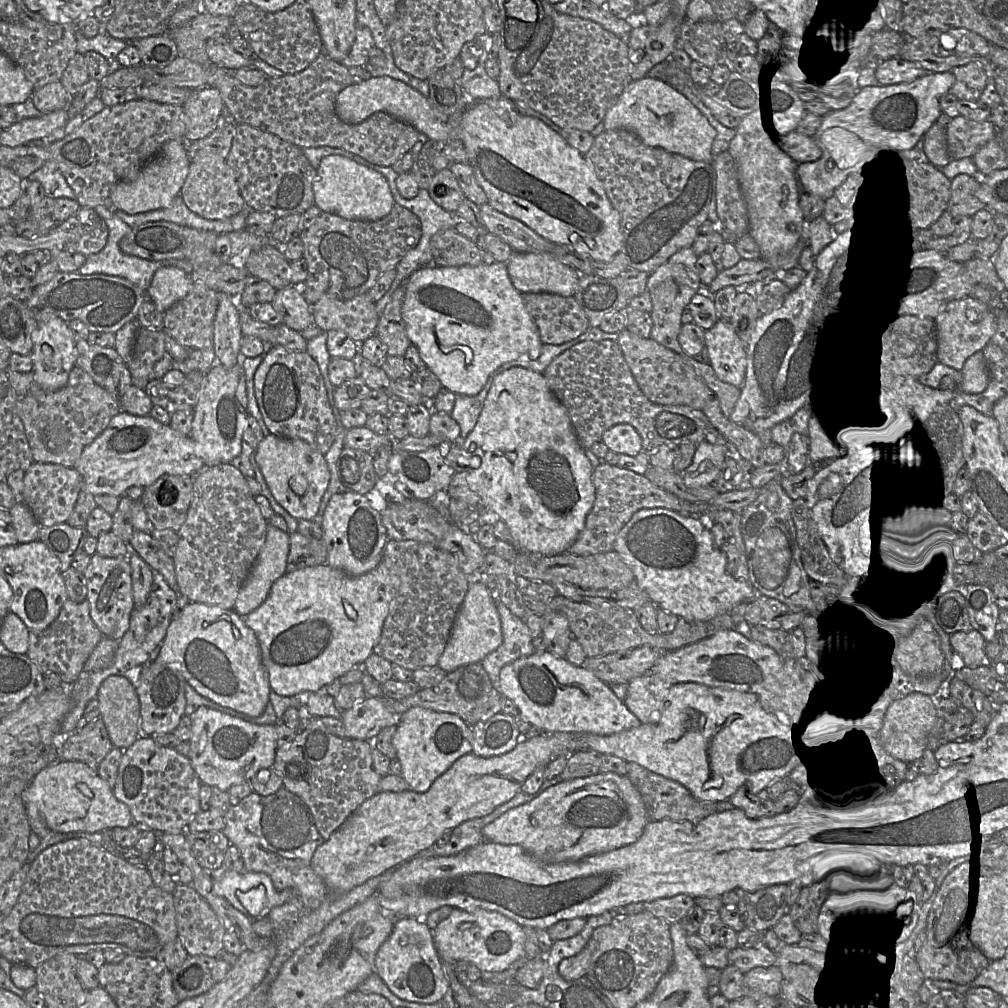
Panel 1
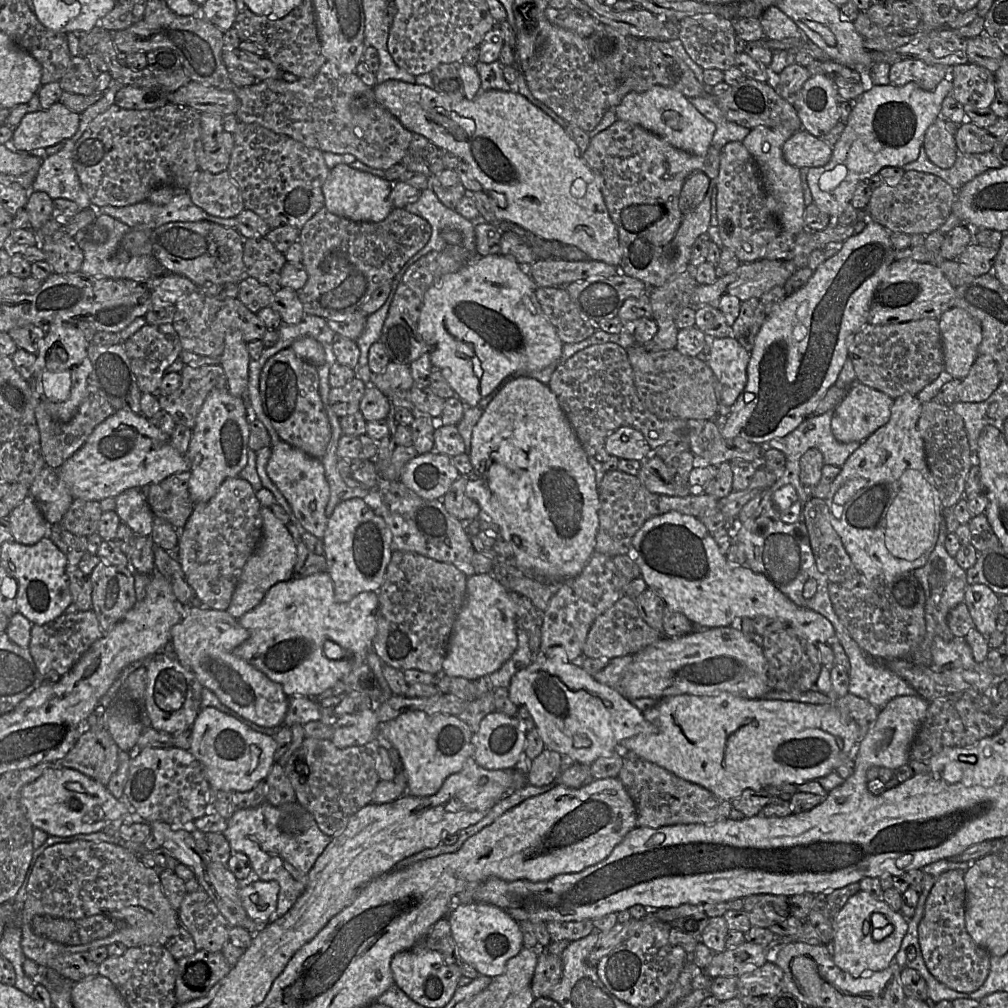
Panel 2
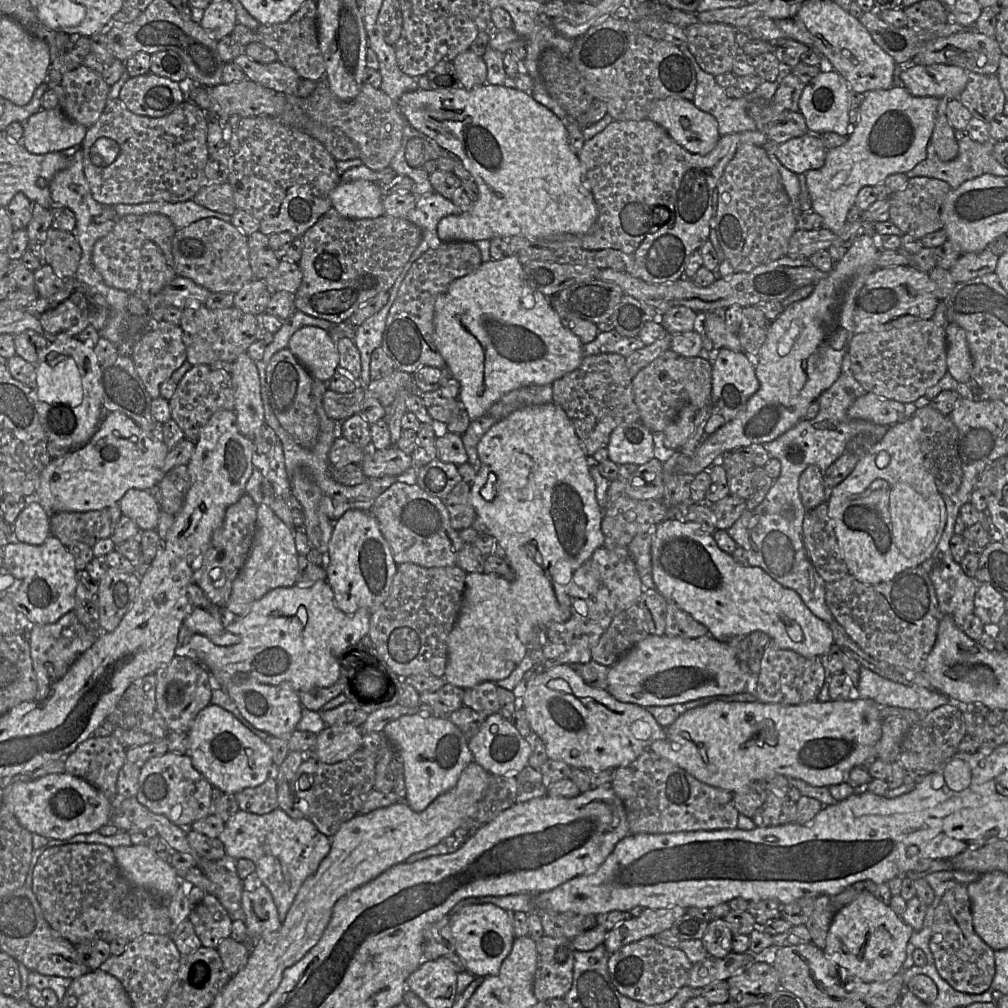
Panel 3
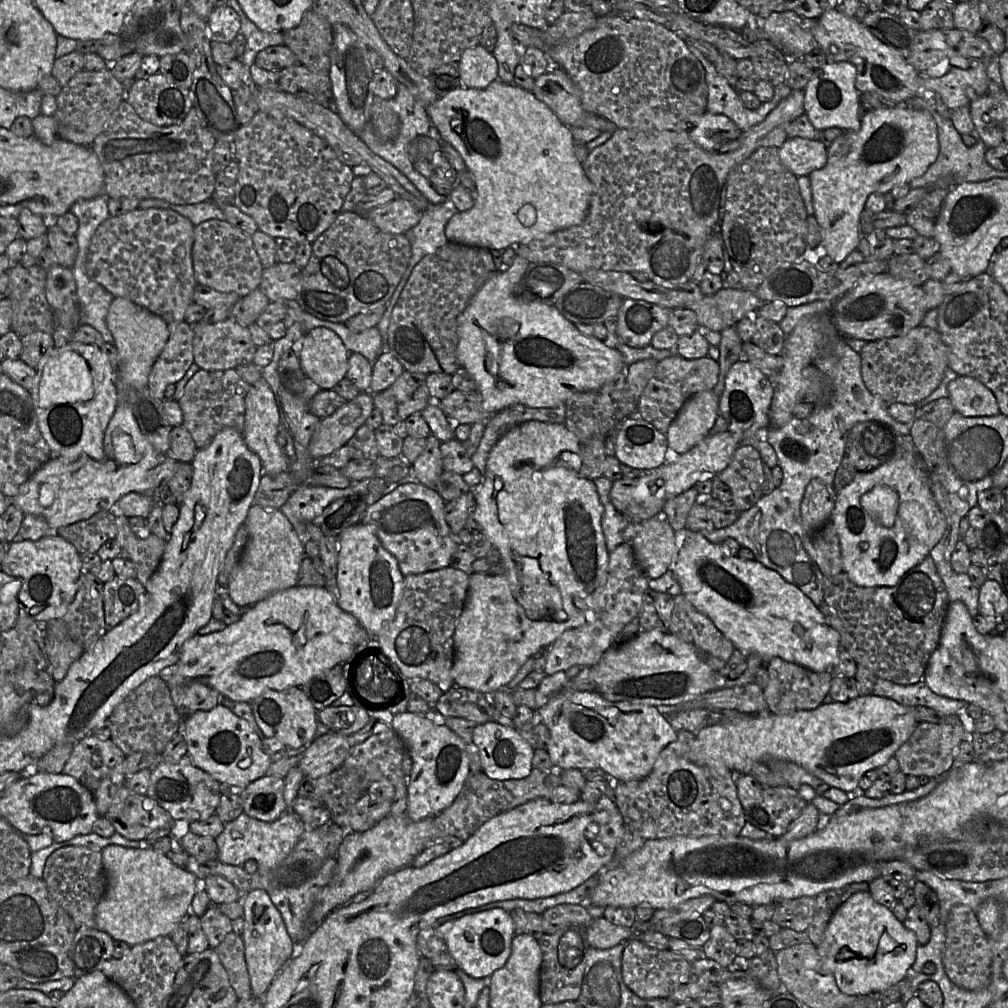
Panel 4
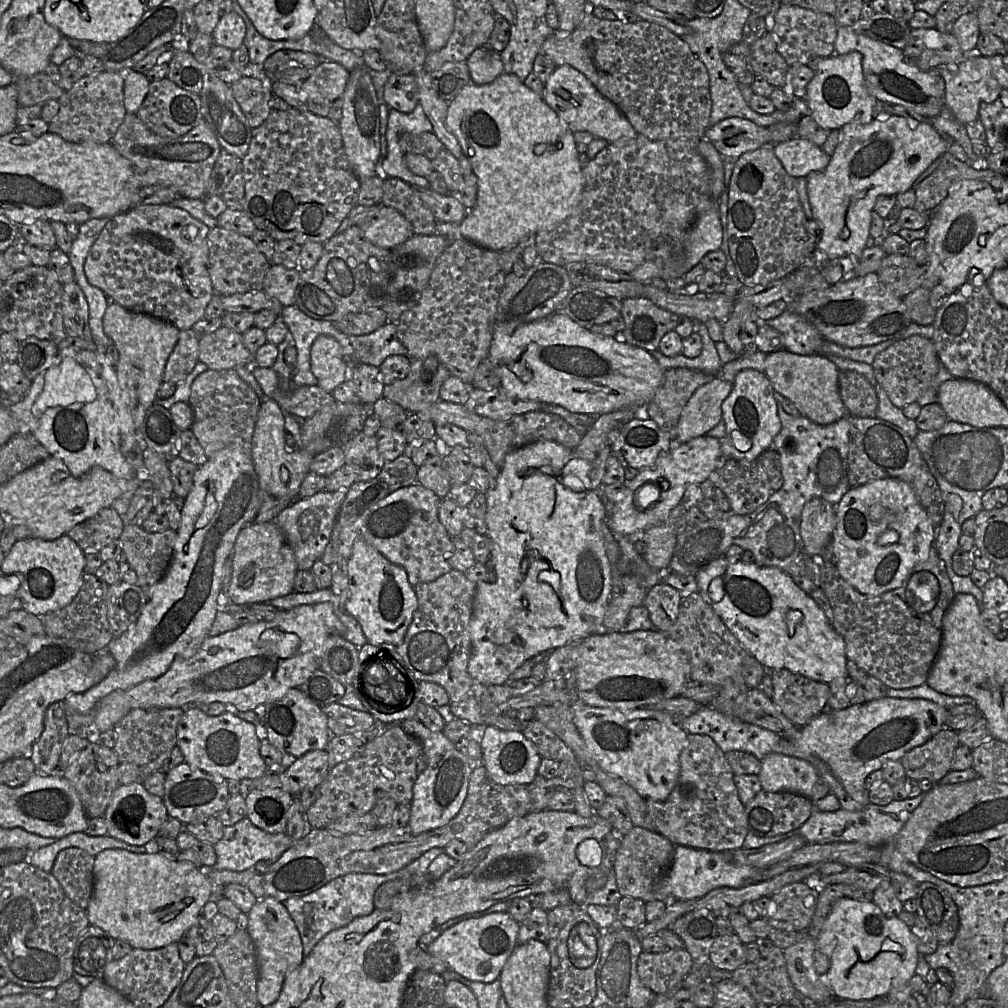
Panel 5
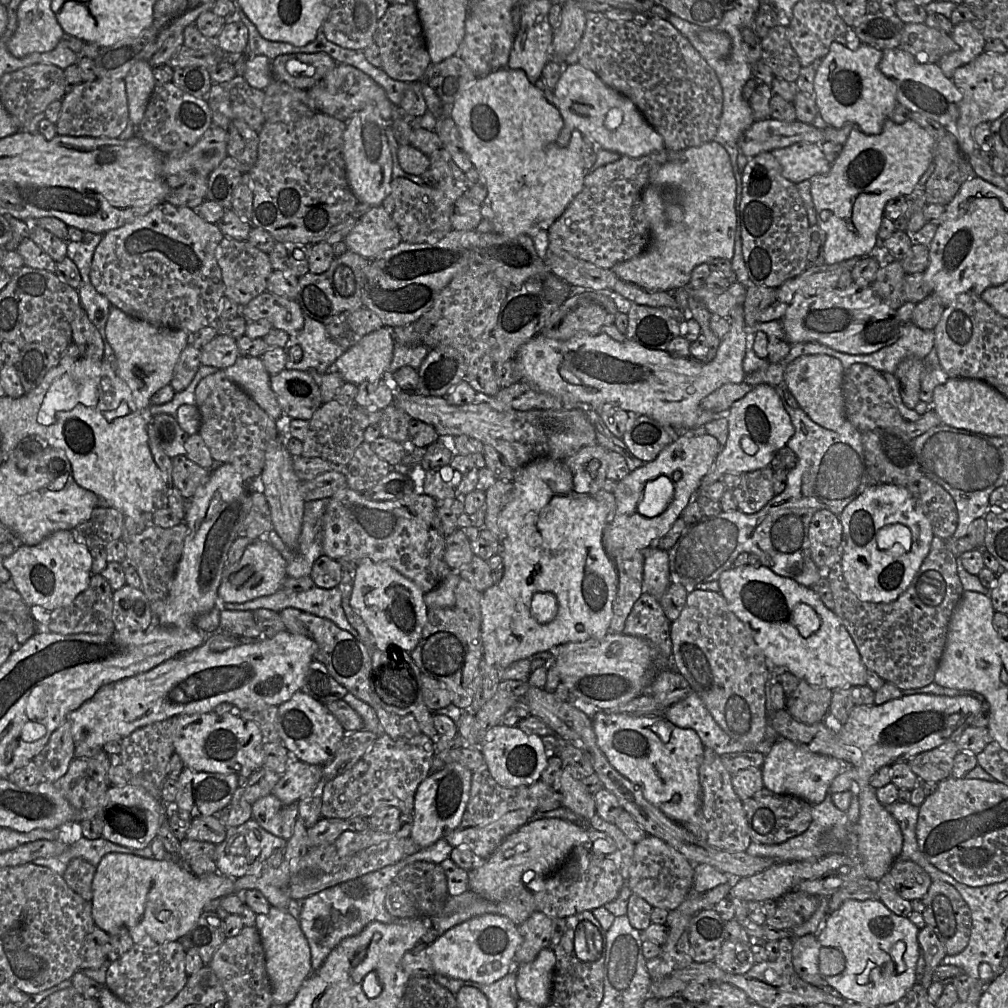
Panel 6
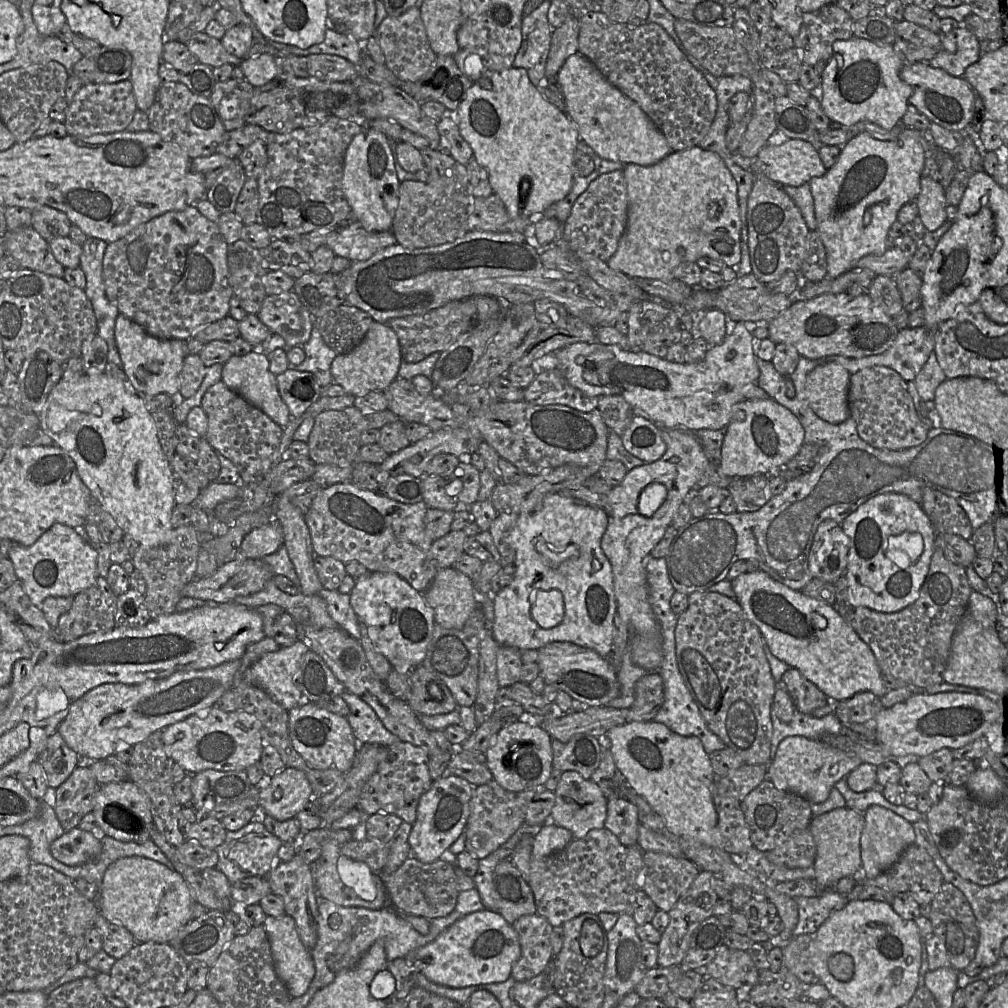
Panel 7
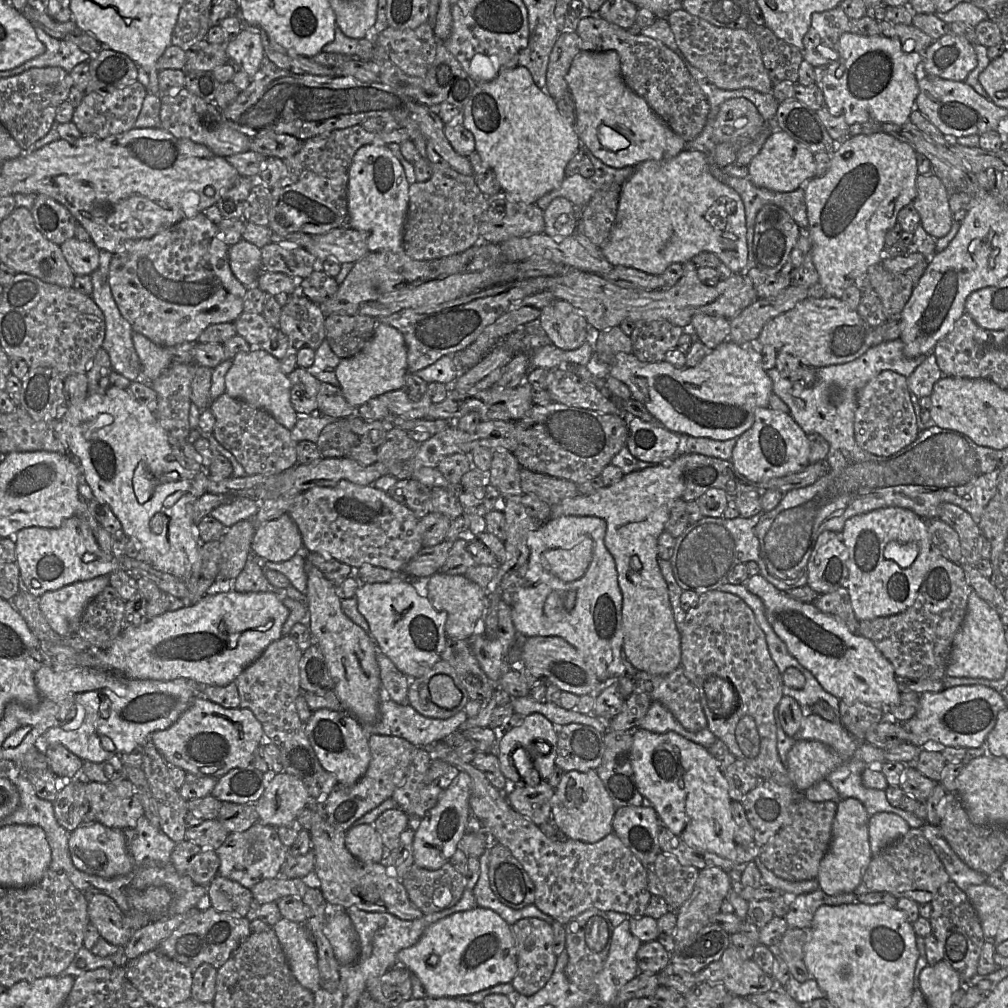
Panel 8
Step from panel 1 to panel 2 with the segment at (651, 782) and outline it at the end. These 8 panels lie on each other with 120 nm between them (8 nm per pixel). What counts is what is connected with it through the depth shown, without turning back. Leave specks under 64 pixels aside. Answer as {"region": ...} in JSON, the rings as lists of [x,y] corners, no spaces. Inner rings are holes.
{"region":[[[624,753],[617,778],[636,808],[637,827],[659,828],[678,824],[713,824],[730,816],[731,801],[724,800],[700,785],[686,781],[672,772],[634,753]]]}

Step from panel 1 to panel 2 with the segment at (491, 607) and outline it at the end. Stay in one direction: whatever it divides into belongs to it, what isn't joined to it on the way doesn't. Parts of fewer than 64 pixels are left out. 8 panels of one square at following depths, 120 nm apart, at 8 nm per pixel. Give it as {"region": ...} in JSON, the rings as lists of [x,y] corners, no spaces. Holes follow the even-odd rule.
{"region":[[[489,574],[469,576],[464,603],[448,640],[443,673],[471,681],[486,677],[510,659],[517,645],[516,614],[508,591]]]}

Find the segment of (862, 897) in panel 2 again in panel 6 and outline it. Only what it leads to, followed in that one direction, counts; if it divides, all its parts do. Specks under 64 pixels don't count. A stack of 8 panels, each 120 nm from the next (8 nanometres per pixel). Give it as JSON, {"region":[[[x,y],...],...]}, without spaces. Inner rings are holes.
{"region":[[[869,899],[869,900],[863,900],[863,901],[859,901],[859,900],[847,900],[847,901],[845,901],[837,910],[833,911],[832,913],[830,913],[826,917],[823,927],[822,927],[822,924],[821,924],[819,929],[815,933],[809,933],[809,934],[814,934],[822,947],[839,948],[842,951],[842,953],[845,957],[845,963],[846,964],[845,964],[845,969],[842,973],[834,975],[834,976],[825,976],[824,977],[827,985],[834,988],[835,990],[837,990],[839,992],[839,994],[846,1001],[851,1001],[851,1002],[863,1004],[863,1005],[866,1005],[866,1006],[869,1006],[869,1007],[874,1007],[874,1006],[891,1004],[891,1003],[894,1003],[894,1002],[902,999],[906,995],[906,993],[909,991],[909,989],[911,989],[913,987],[913,985],[916,983],[916,965],[917,965],[919,955],[920,955],[920,946],[919,946],[919,943],[918,943],[918,940],[917,940],[918,933],[919,933],[919,928],[913,922],[911,922],[908,917],[902,917],[902,916],[898,916],[898,915],[894,914],[880,900],[871,900],[871,899]]]}

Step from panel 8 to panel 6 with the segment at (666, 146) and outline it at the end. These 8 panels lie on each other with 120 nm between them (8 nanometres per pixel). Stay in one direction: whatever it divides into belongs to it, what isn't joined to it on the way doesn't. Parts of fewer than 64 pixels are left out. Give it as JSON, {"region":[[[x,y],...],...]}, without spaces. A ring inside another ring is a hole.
{"region":[[[580,64],[564,65],[553,95],[553,105],[558,109],[564,122],[578,130],[597,148],[632,158],[665,150],[661,136],[644,120],[636,106]]]}

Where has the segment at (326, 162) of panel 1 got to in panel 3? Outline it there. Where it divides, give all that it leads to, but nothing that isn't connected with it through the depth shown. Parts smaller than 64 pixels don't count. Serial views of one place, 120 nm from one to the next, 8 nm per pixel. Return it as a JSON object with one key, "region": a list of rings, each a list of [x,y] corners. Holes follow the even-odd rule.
{"region":[[[340,182],[331,192],[332,207],[345,218],[372,219],[384,215],[383,196],[376,182]]]}

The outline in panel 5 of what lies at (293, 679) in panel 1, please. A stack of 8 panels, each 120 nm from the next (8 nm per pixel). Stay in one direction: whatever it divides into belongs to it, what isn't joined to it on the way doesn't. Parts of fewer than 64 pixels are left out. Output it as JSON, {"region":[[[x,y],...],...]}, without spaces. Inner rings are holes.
{"region":[[[324,602],[280,610],[270,621],[260,620],[257,623],[240,625],[234,630],[216,636],[207,636],[191,658],[175,658],[169,669],[161,676],[145,680],[125,690],[111,692],[89,713],[70,714],[69,732],[85,738],[87,735],[98,735],[100,732],[113,729],[129,711],[136,708],[186,708],[194,704],[213,702],[233,705],[242,712],[262,708],[283,698],[288,690],[298,688],[319,668],[323,645],[333,634],[343,636],[344,625],[335,615],[332,604]]]}

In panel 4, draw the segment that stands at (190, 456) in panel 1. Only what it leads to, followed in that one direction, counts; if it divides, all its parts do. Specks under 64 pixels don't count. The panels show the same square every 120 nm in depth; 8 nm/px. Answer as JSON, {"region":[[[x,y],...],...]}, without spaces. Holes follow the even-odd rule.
{"region":[[[118,404],[105,431],[103,448],[105,457],[97,461],[88,455],[82,455],[74,461],[51,458],[42,465],[20,487],[19,493],[10,499],[25,514],[34,514],[46,520],[51,530],[86,520],[101,511],[116,510],[117,501],[130,492],[143,493],[149,489],[148,471],[157,466],[164,455],[158,453],[139,429],[137,420],[128,405]]]}

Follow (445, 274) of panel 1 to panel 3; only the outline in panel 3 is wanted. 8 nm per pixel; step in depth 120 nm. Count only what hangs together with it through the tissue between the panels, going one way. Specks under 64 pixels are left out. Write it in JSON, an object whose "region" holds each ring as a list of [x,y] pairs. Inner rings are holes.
{"region":[[[510,255],[500,260],[482,262],[472,273],[453,281],[446,292],[440,295],[435,302],[433,325],[434,344],[445,360],[446,366],[452,371],[460,384],[458,399],[462,407],[467,411],[470,421],[483,416],[493,404],[513,390],[531,385],[552,385],[555,380],[577,369],[585,356],[583,351],[584,344],[576,335],[563,326],[558,314],[551,307],[549,299],[527,283],[523,264],[516,257]]]}

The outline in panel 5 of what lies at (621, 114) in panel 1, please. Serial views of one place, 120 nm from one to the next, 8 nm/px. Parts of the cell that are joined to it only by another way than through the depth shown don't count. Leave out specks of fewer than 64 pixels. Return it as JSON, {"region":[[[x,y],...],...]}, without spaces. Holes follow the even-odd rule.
{"region":[[[737,117],[709,126],[705,136],[725,159],[737,160],[742,154],[775,143],[768,127]]]}

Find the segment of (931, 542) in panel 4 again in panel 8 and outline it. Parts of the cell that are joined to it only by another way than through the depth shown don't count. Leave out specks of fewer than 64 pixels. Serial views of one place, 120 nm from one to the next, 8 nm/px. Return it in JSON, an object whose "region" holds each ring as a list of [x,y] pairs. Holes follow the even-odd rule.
{"region":[[[905,508],[877,509],[850,518],[841,539],[848,550],[845,588],[858,621],[899,614],[913,605],[932,553],[926,520]]]}

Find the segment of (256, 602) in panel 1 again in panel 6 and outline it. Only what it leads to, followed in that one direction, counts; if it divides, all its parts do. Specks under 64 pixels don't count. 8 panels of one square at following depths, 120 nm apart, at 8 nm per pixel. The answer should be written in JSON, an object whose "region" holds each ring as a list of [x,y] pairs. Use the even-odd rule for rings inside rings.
{"region":[[[262,537],[246,547],[237,563],[234,565],[226,564],[218,588],[218,598],[223,603],[244,603],[272,595],[282,587],[286,577],[286,561],[266,537]]]}

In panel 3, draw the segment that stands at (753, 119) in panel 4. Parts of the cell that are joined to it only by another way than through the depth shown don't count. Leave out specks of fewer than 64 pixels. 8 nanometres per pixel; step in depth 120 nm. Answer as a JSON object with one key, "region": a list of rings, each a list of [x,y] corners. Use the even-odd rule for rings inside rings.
{"region":[[[691,61],[697,79],[696,91],[692,103],[700,110],[711,114],[718,122],[718,131],[720,136],[741,133],[745,131],[755,131],[755,121],[748,115],[748,104],[755,99],[764,99],[766,101],[772,101],[774,95],[778,89],[779,82],[784,77],[787,69],[782,68],[782,73],[775,82],[763,81],[759,87],[751,94],[745,95],[739,99],[733,99],[726,95],[725,89],[717,84],[715,77],[701,69],[697,62]]]}

